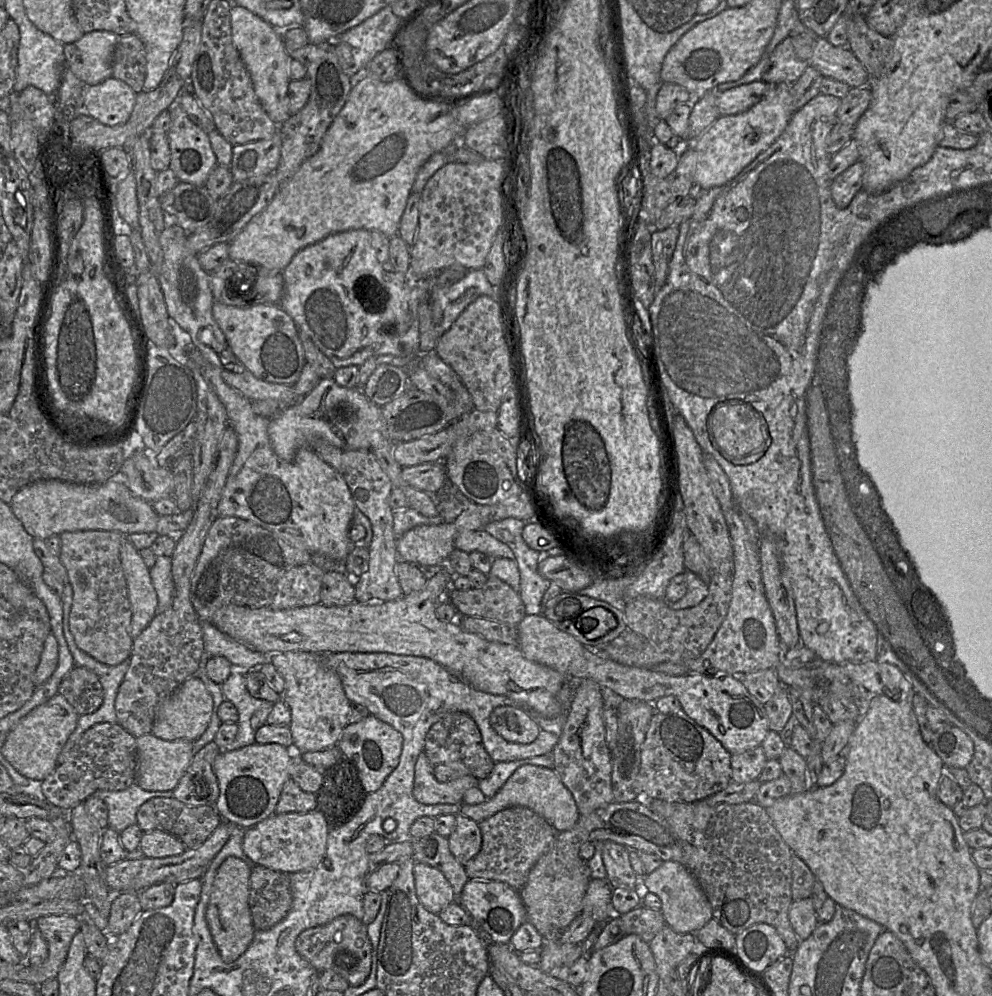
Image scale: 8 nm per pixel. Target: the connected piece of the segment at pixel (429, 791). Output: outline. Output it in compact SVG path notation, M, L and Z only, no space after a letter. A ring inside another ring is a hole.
M424 751L418 756L413 787L413 796L418 802L425 805L463 804L464 793L477 786L478 779L471 775L463 775L447 782L438 781L434 766Z

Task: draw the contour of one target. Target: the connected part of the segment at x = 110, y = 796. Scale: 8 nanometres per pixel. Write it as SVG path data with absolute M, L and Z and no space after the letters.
M134 783L124 790L97 790L93 795L103 800L108 807L108 827L120 834L128 826L137 824L137 812L142 804L155 797L173 797L173 791L146 791Z

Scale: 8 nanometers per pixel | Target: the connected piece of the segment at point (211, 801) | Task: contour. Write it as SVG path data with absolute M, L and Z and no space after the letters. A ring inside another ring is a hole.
M211 741L194 755L189 767L189 771L192 772L192 777L195 777L194 774L197 774L199 776L196 777L201 776L208 785L206 805L215 806L219 797L219 785L213 771L213 762L221 751L222 749L215 743L215 741Z

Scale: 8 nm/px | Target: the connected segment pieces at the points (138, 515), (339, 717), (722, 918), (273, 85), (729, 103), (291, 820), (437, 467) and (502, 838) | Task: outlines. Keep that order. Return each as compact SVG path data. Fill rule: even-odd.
M56 479L34 481L20 489L10 508L25 530L34 538L46 540L63 532L103 530L129 535L157 529L159 515L151 503L135 496L121 480L101 484L76 484Z
M281 652L269 655L271 663L285 680L281 699L291 711L289 724L295 754L326 750L338 744L343 729L349 723L351 702L340 677L327 664L327 653Z
M648 800L648 808L664 818L679 837L683 851L682 863L698 881L706 894L713 918L734 935L748 927L766 923L773 926L793 953L800 939L789 921L792 899L792 850L774 827L764 807L755 802L709 805L706 800L691 803Z
M233 5L231 8L233 44L250 76L254 91L269 118L277 125L286 121L289 111L289 64L291 57L286 50L280 30L276 30L261 17L248 9Z
M755 81L722 93L712 93L721 116L735 115L747 111L760 102L775 85Z
M318 809L306 813L274 813L245 830L242 847L256 865L283 873L297 873L315 868L325 858L329 830Z
M443 461L402 467L401 476L408 485L426 493L441 491L448 483Z
M527 807L506 808L478 823L482 847L464 866L469 880L491 880L508 884L518 892L524 887L530 870L547 853L559 833L547 821Z

